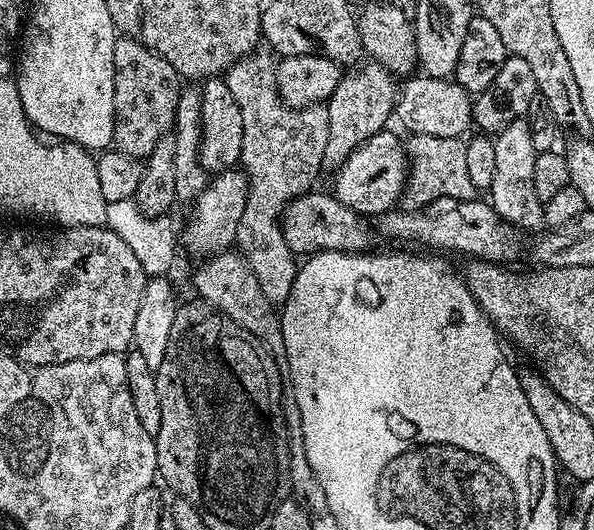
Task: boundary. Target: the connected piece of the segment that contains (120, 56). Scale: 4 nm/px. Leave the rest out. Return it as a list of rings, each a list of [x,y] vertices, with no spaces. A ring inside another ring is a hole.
[[[125,36],[115,37],[114,51],[112,52],[114,65],[114,140],[113,149],[124,152],[133,158],[145,160],[156,146],[156,142],[165,134],[171,133],[174,127],[174,117],[178,107],[178,97],[184,89],[180,75],[164,56],[152,52],[144,44],[134,38]]]

